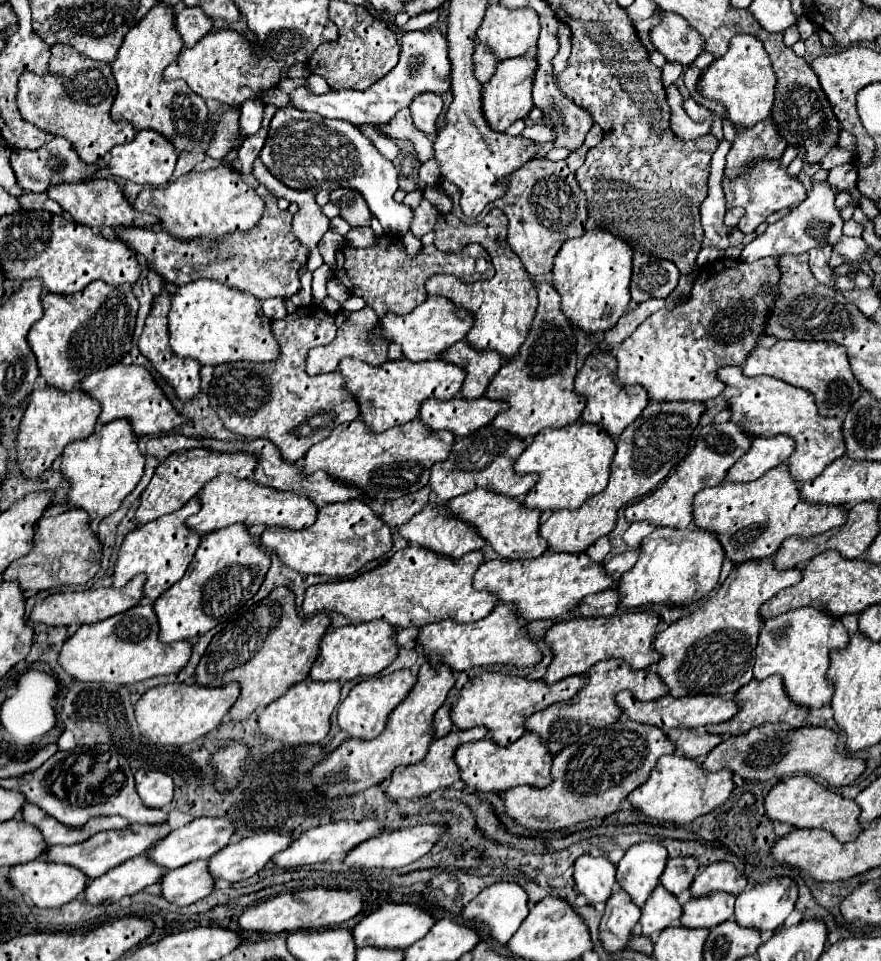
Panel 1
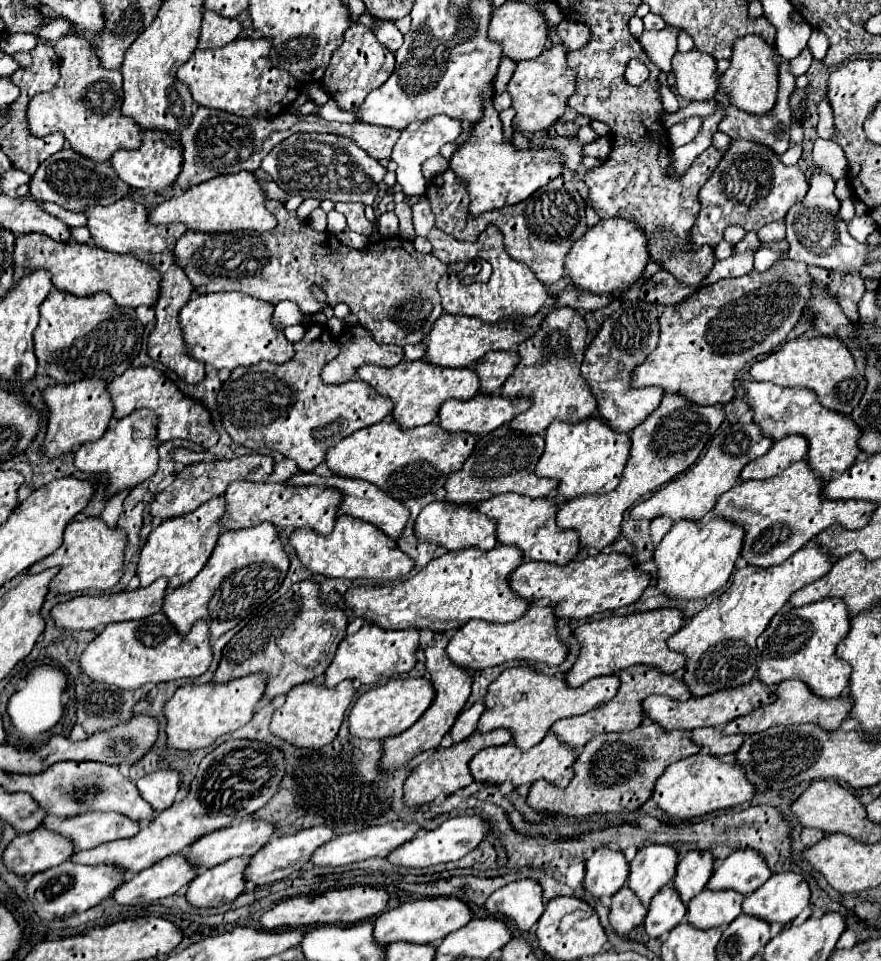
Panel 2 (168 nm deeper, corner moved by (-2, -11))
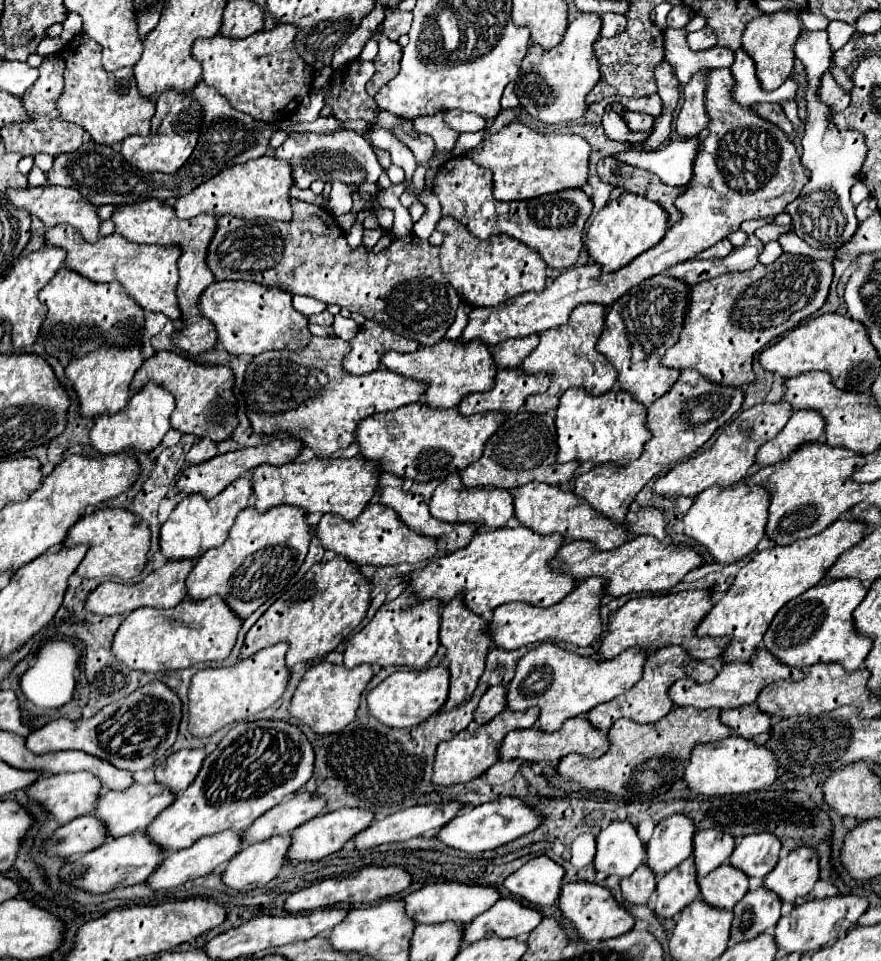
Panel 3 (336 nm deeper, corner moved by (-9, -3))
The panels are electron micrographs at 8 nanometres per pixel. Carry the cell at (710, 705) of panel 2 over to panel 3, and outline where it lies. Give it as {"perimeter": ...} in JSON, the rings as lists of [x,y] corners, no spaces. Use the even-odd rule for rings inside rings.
{"perimeter":[[[758,647],[752,655],[750,663],[728,663],[724,669],[710,681],[710,683],[696,683],[692,679],[680,679],[676,681],[668,695],[672,697],[672,703],[676,707],[694,707],[694,709],[736,709],[740,705],[752,705],[758,697],[758,693],[776,681],[800,681],[804,677],[802,669],[788,669],[786,665],[780,665],[776,657],[770,657],[770,653],[764,647]]]}

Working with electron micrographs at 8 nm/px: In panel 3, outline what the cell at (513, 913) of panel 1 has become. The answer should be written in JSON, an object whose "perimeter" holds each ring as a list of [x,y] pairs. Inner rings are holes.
{"perimeter":[[[540,855],[506,877],[504,889],[534,907],[550,907],[558,899],[564,869],[550,857]]]}

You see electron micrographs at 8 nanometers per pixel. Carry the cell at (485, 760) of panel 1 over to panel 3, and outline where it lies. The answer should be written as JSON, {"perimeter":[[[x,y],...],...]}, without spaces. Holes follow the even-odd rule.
{"perimeter":[[[574,717],[574,719],[568,719],[562,725],[562,729],[558,729],[556,733],[540,733],[538,729],[512,731],[500,743],[498,753],[500,753],[502,761],[522,759],[526,763],[544,763],[544,761],[558,761],[560,757],[564,757],[568,753],[578,753],[578,755],[582,755],[586,759],[596,759],[606,749],[608,749],[608,735],[600,733],[598,729],[594,729],[584,717]]]}

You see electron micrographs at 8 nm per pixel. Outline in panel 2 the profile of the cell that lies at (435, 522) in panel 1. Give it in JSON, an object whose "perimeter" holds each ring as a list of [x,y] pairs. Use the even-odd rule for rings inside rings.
{"perimeter":[[[433,501],[429,503],[415,521],[415,535],[421,541],[441,545],[449,551],[465,549],[465,547],[479,547],[481,551],[489,551],[497,545],[495,525],[483,513],[477,513],[475,505],[453,505],[447,501]]]}

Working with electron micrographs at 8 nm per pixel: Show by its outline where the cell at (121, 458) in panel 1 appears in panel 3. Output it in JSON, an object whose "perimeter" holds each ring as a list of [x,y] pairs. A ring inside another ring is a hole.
{"perimeter":[[[146,385],[142,391],[132,395],[120,413],[96,417],[90,431],[90,445],[98,453],[150,453],[162,443],[164,435],[168,433],[172,411],[174,397],[158,385]]]}

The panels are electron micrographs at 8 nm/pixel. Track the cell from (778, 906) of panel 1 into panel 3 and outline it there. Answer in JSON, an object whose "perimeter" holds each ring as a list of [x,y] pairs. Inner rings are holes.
{"perimeter":[[[800,847],[800,849],[792,851],[792,853],[788,853],[784,859],[780,859],[778,865],[774,867],[774,871],[764,877],[762,885],[768,891],[776,893],[784,903],[792,903],[794,905],[798,897],[806,897],[812,891],[816,881],[818,881],[818,857],[816,857],[816,853],[812,853],[812,849]]]}

